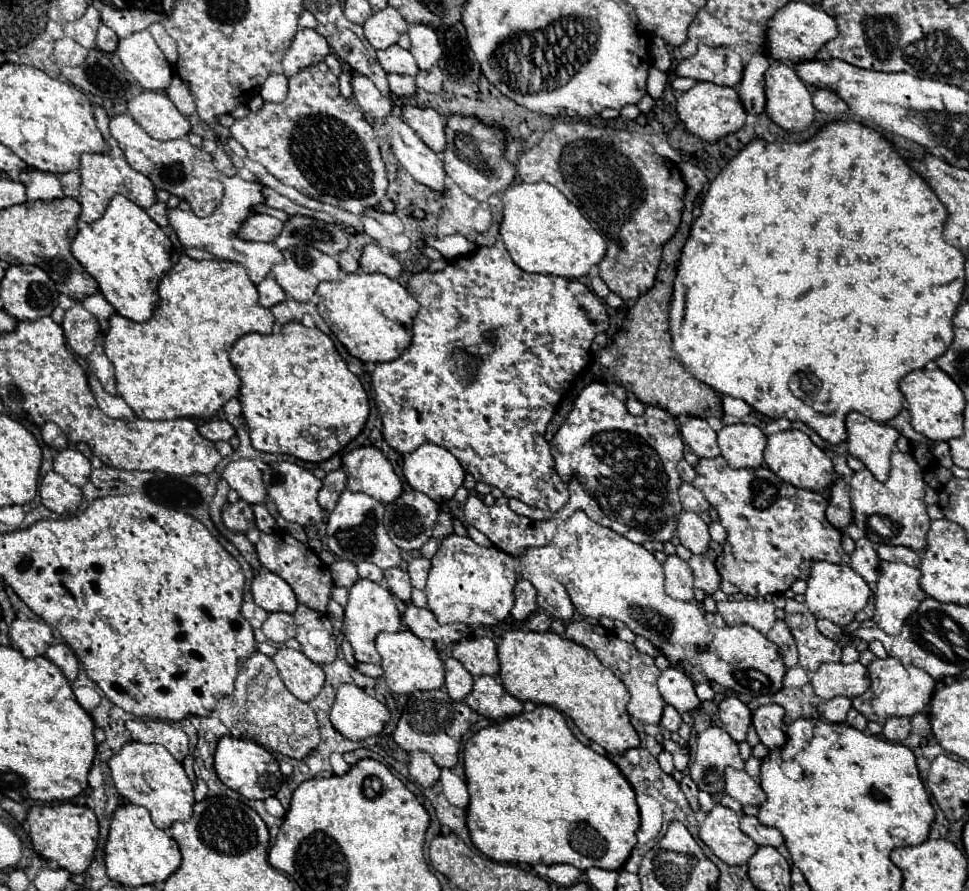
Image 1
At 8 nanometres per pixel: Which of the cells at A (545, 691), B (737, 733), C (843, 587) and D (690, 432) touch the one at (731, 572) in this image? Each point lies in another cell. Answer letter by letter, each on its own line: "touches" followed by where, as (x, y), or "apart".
A: apart
B: apart
C: touches (826, 561)
D: touches (710, 457)

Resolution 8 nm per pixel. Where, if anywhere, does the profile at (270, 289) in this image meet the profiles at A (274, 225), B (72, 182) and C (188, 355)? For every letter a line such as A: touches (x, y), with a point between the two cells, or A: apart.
A: apart
B: apart
C: touches (258, 299)

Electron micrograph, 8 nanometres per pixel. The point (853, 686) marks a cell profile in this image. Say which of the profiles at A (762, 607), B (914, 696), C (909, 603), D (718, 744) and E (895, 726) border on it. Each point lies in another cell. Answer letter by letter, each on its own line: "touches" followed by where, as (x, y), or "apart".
A: apart
B: touches (869, 685)
C: apart
D: apart
E: apart

